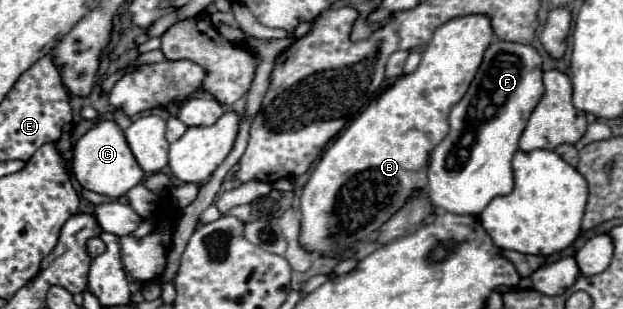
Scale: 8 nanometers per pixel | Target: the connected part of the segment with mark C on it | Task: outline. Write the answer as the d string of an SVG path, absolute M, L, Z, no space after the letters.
M99 120L87 134L77 140L73 150L73 174L83 188L111 198L123 196L145 178L145 172L139 168L123 130L111 120Z

